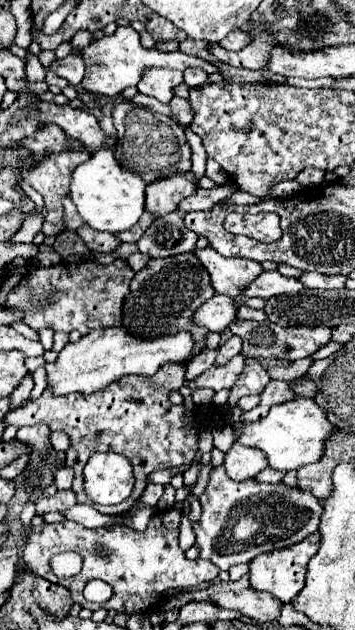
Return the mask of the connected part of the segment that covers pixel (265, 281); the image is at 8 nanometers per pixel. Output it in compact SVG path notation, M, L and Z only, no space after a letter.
M277 270L273 272L261 272L247 288L243 288L241 298L251 298L251 296L259 296L269 300L271 296L279 296L279 294L295 294L303 290L303 286L295 280L295 278L287 278L281 276Z

